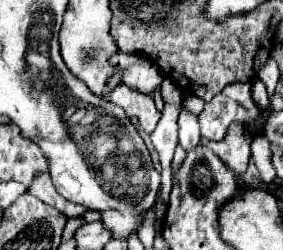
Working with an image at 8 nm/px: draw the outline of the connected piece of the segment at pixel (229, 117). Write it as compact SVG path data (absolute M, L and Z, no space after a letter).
M235 82L223 88L199 114L201 136L205 140L223 140L233 122L245 124L251 136L259 136L263 122L259 120L259 106L251 98L249 82Z

